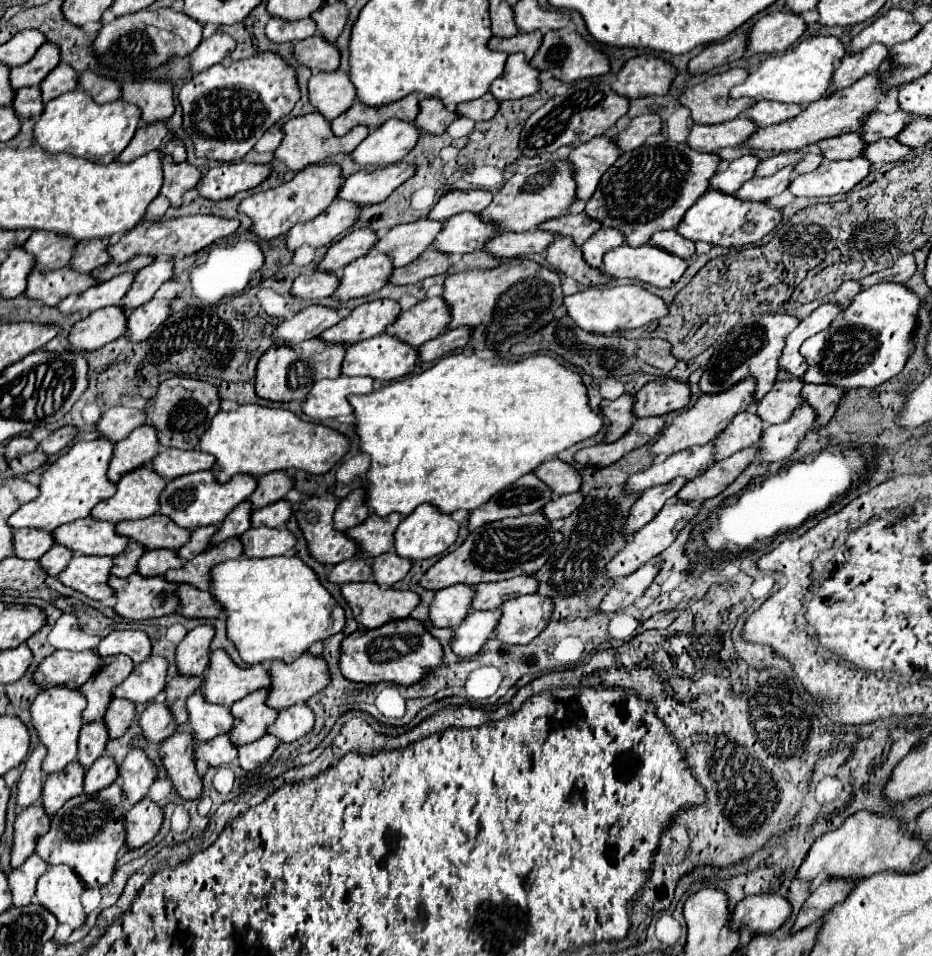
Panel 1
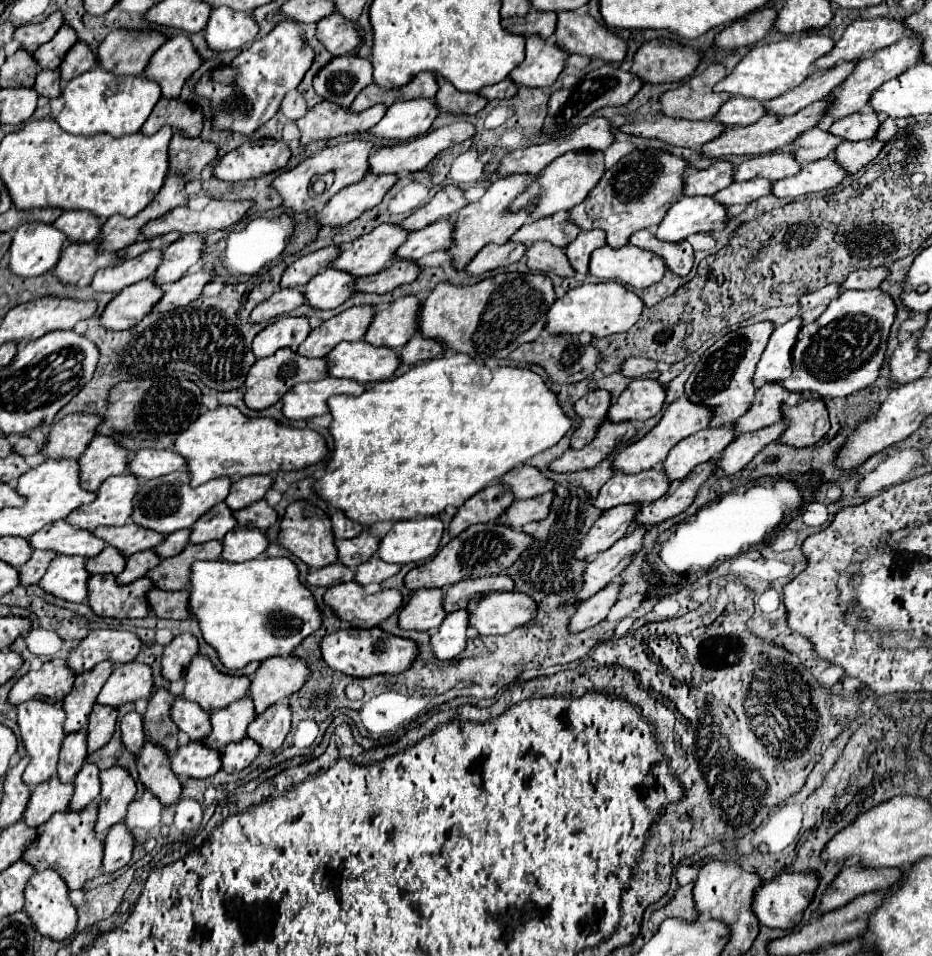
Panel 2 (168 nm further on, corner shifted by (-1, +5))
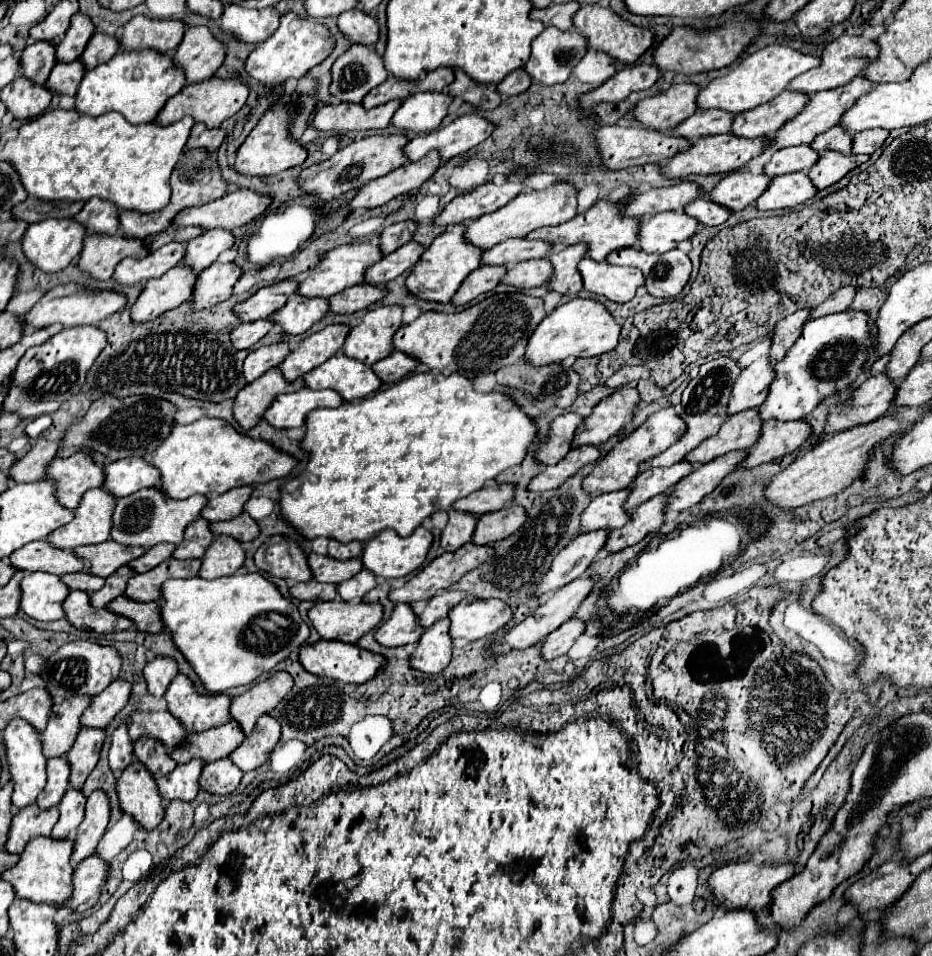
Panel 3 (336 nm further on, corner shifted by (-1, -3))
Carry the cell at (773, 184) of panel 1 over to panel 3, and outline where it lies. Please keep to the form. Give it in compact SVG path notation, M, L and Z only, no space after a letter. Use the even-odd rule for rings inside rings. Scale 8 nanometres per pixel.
M697 198L697 202L685 206L685 212L705 226L723 224L733 214L731 210L725 210L725 206L715 206L715 202L709 202L705 198Z

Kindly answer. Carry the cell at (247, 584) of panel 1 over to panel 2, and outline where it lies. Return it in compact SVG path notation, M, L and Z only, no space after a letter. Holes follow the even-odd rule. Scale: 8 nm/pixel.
M255 558L241 564L197 560L189 574L187 608L197 618L203 640L215 648L217 658L229 670L245 668L255 660L289 656L321 626L313 594L299 582L289 558Z

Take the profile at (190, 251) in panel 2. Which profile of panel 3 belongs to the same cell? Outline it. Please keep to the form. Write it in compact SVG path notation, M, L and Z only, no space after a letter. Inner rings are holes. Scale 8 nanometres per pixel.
M207 230L201 236L187 242L185 258L181 260L181 264L199 274L207 266L211 266L223 250L231 246L233 246L233 234L229 230Z

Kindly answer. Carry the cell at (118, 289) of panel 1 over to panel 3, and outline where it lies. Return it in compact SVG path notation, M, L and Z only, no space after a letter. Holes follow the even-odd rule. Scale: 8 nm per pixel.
M171 242L145 258L125 258L113 272L113 280L123 286L145 284L151 278L163 276L167 270L177 266L185 254L185 244Z

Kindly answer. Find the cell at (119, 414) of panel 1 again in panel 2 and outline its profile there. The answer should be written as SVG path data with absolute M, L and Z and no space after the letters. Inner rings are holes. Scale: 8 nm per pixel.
M69 414L61 418L49 428L49 436L41 450L43 458L77 458L89 444L89 438L95 438L93 426L97 426L97 414Z

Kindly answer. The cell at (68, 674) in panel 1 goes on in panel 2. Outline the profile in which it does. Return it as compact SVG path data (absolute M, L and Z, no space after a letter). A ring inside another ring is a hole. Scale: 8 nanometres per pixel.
M45 662L37 672L27 672L21 676L9 692L7 702L17 706L27 700L43 700L43 702L59 702L73 688L75 674L65 666L55 666L53 662Z

